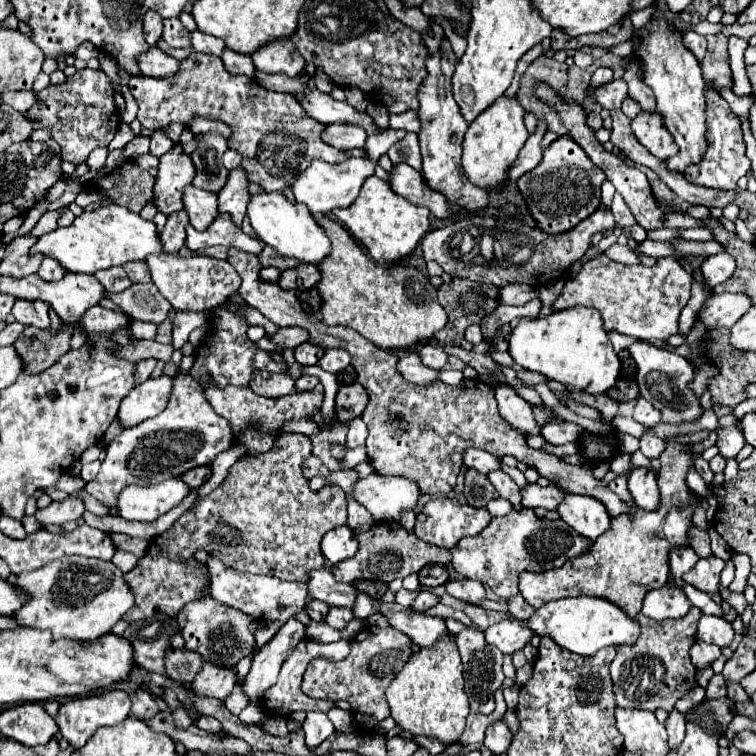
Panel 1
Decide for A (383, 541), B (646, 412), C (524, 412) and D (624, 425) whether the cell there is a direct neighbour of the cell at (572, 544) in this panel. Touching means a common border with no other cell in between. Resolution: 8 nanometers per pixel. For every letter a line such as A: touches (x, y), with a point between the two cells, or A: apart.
A: touches (450, 555)
B: apart
C: apart
D: apart

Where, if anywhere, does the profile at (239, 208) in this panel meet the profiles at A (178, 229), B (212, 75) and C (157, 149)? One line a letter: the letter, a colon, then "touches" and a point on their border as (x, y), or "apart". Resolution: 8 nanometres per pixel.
A: apart
B: touches (245, 173)
C: apart

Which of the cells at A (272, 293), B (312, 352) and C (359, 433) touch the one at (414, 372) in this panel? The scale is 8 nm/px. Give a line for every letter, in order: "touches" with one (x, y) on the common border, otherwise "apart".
A: touches (406, 379)
B: apart
C: apart

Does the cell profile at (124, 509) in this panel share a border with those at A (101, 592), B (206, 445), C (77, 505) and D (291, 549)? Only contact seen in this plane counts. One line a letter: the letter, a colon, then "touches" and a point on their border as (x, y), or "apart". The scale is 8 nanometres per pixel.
A: apart
B: touches (141, 485)
C: apart
D: touches (159, 516)

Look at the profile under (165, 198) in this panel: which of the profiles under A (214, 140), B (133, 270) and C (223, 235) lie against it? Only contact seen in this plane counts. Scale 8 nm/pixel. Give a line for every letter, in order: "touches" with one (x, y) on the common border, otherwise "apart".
A: touches (193, 167)
B: apart
C: apart

